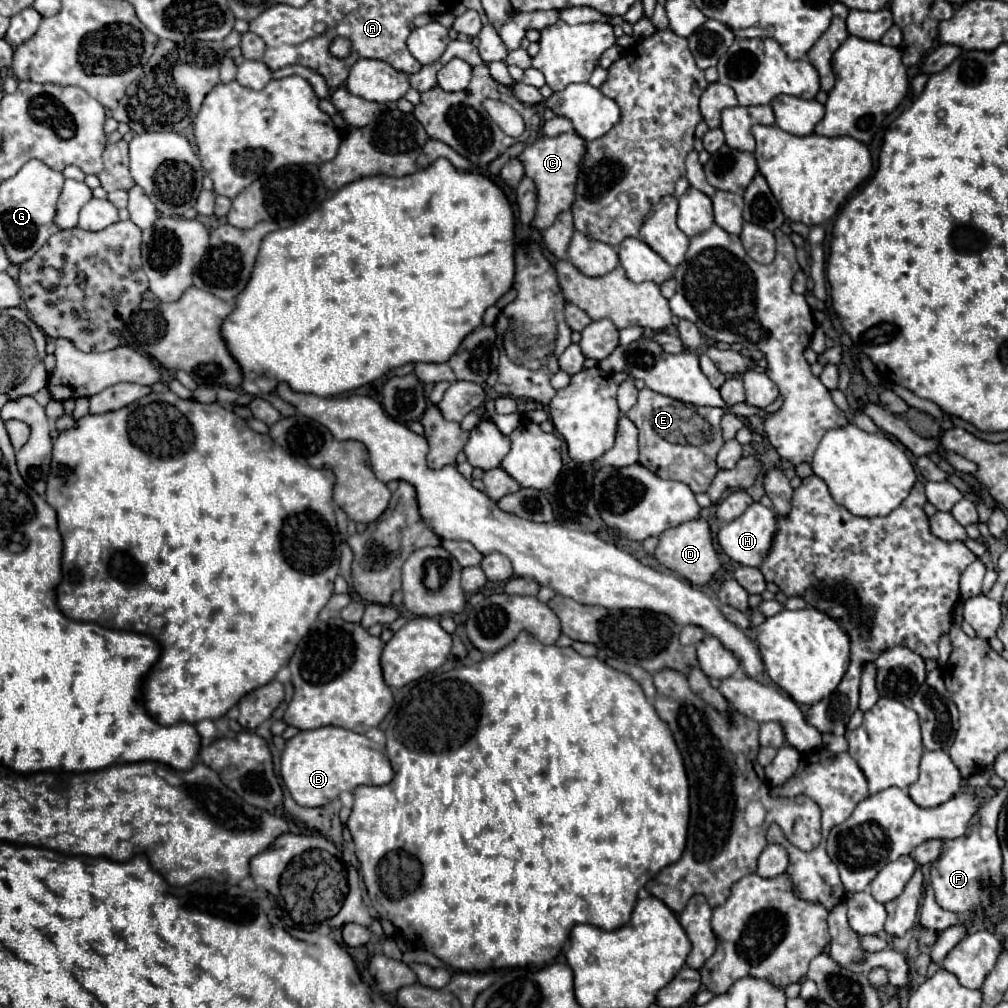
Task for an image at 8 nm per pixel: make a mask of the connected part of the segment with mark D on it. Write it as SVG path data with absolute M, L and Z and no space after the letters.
M698 518L698 520L690 520L690 522L684 522L676 528L668 528L660 540L658 540L658 546L656 546L656 552L654 552L656 560L670 568L672 572L676 572L678 576L686 578L688 582L692 582L694 586L702 586L702 584L708 584L712 580L712 576L716 574L716 570L720 568L720 560L718 560L718 554L714 550L714 544L712 544L712 536L710 536L710 526L706 520Z

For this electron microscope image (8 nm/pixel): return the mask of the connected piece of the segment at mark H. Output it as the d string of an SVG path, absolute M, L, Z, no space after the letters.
M754 502L742 516L726 522L718 530L718 544L734 562L758 568L770 550L774 532L774 512L760 502Z

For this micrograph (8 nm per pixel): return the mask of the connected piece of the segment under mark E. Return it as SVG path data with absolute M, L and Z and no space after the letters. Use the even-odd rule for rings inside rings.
M642 388L638 394L636 406L626 414L640 430L638 462L664 480L666 476L678 476L678 482L684 482L686 486L690 486L694 494L706 492L718 472L716 454L724 444L722 430L720 430L722 414L724 410L720 408L696 408L680 400L666 398L648 388ZM666 448L694 448L694 452L702 452L702 464L694 464L694 468L670 468L670 464L666 464Z

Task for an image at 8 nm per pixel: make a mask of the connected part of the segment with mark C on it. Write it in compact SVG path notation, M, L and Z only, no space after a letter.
M574 132L570 134L560 134L554 138L542 136L538 140L534 140L532 144L528 144L520 154L518 160L524 166L524 174L530 176L538 188L538 206L536 206L536 216L532 226L538 230L546 230L550 224L554 224L556 216L560 212L570 210L572 202L574 202L574 188L576 188L576 180L578 180L578 164L584 158L586 152L586 142L576 136Z

